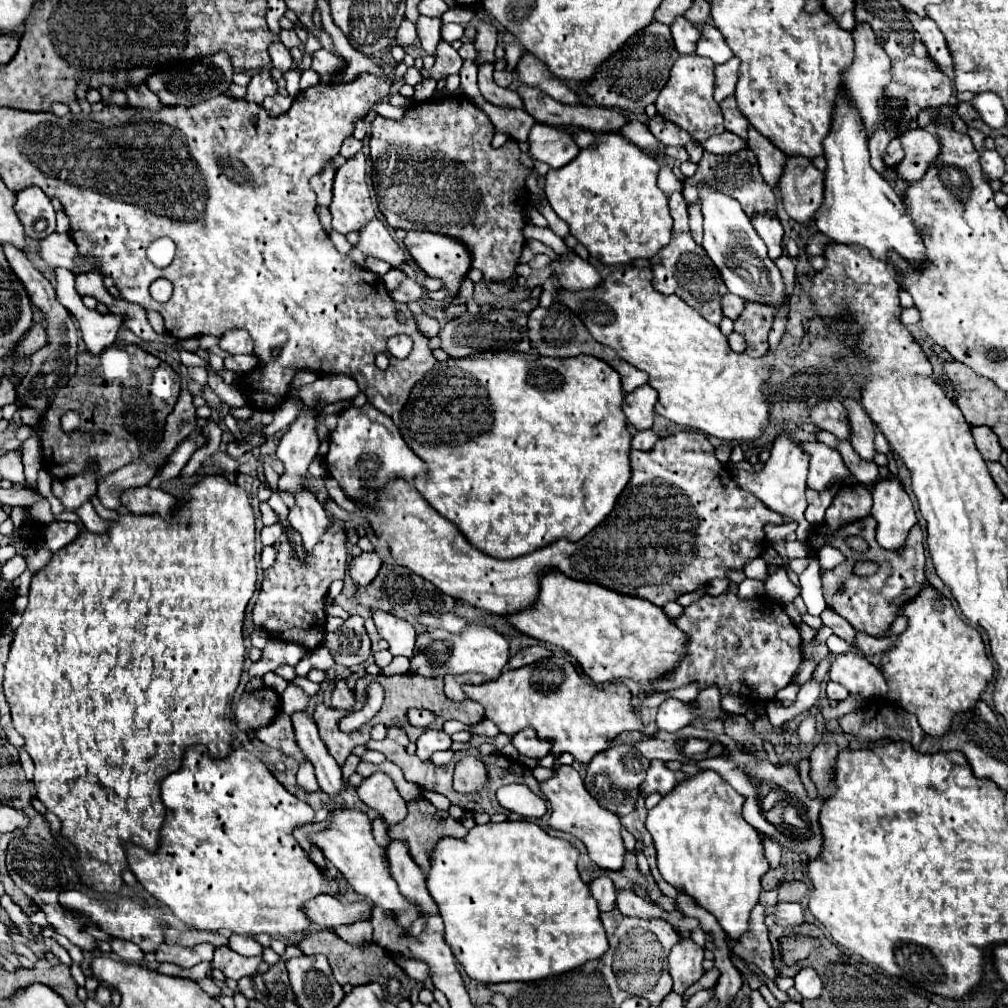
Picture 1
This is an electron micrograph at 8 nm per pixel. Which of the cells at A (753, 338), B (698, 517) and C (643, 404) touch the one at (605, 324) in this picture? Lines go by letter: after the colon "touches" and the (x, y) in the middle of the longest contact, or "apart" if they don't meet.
A: touches (758, 356)
B: touches (694, 429)
C: touches (657, 397)

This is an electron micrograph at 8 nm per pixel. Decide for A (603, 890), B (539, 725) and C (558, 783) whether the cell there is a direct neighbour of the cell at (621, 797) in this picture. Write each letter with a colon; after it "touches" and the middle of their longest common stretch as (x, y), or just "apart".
A: apart
B: touches (597, 753)
C: touches (598, 801)

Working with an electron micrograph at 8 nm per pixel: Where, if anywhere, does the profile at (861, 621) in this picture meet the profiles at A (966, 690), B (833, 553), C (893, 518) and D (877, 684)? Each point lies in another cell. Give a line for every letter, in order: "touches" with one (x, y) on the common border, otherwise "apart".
A: touches (914, 597)
B: touches (841, 553)
C: touches (885, 548)
D: apart

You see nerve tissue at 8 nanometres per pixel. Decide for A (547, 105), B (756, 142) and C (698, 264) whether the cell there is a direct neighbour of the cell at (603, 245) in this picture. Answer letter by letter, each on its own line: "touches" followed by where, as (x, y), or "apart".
A: touches (609, 131)
B: apart
C: touches (670, 239)

